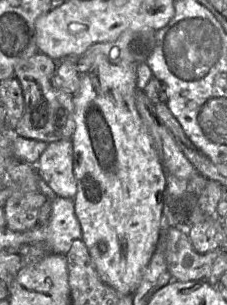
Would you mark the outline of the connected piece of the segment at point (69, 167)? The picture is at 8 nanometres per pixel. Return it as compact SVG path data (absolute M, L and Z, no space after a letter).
M71 139L49 143L34 164L39 178L55 196L73 199L77 184L73 171L73 145Z

